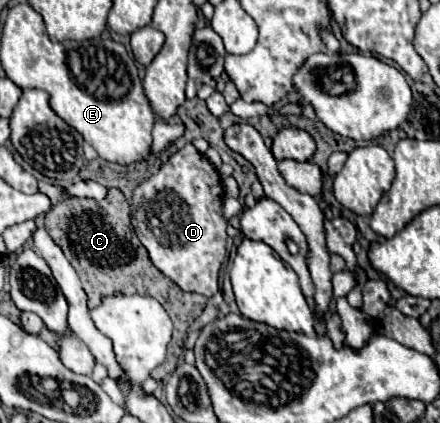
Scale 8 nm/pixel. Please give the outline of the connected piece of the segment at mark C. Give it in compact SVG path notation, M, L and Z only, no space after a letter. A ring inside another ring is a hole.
M109 188L107 196L103 200L67 198L63 202L55 204L45 214L45 228L47 228L49 236L53 238L53 242L63 250L67 260L77 270L77 274L83 282L83 290L89 296L89 308L97 306L105 296L141 294L141 290L163 302L171 320L175 322L175 332L173 332L171 344L167 348L167 360L161 366L157 366L151 374L151 378L161 384L161 380L177 368L177 358L183 352L183 338L187 336L187 328L197 318L197 312L203 312L207 298L201 294L183 292L173 280L169 280L163 272L159 272L153 266L145 246L141 246L141 242L131 226L129 202L123 196L123 192L117 188ZM175 316L187 316L187 318L179 320Z

